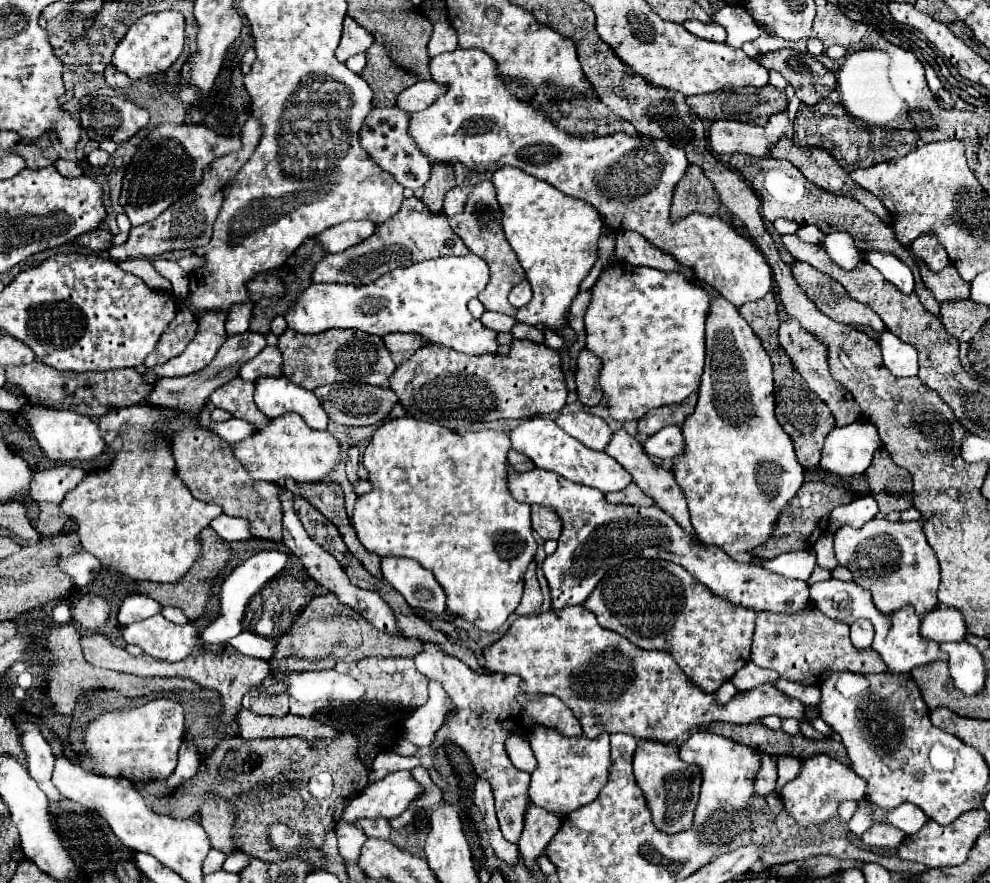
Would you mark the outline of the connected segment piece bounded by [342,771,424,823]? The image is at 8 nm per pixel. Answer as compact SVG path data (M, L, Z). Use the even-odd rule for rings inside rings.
M410 771L390 773L380 783L372 783L356 795L344 809L342 821L356 823L360 817L394 819L402 815L412 801L420 799L422 793L424 787L412 777Z

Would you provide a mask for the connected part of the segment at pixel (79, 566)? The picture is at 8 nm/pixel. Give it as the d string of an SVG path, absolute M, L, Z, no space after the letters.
M82 551L72 559L62 559L62 569L70 573L70 577L74 579L74 587L86 587L92 583L94 569L100 569L100 561L94 555Z

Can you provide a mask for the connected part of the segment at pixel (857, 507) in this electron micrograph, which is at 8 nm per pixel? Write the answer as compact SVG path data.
M872 495L858 497L848 505L840 505L832 511L830 523L834 529L840 529L842 525L850 525L854 529L860 529L864 523L874 519L878 513L878 505Z

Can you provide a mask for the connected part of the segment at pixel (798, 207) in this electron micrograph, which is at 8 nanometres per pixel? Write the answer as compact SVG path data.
M732 155L730 159L730 169L734 169L736 173L740 173L750 187L754 189L754 193L760 197L762 201L762 217L768 221L776 221L776 219L790 219L796 223L804 223L804 225L816 225L822 233L834 233L834 231L846 231L852 235L856 247L860 249L860 253L864 251L880 251L880 253L890 253L894 257L898 257L902 263L906 263L912 273L914 273L914 293L918 295L920 303L936 317L940 317L940 307L938 303L934 303L934 297L930 295L930 291L926 289L926 285L920 279L920 269L914 261L914 257L910 255L910 249L902 247L896 239L894 239L894 231L890 225L882 223L872 211L866 211L866 207L862 207L856 199L844 197L844 195L832 195L816 185L812 185L792 163L786 163L782 159L774 159L774 157L766 157L766 159L752 159L750 155Z

